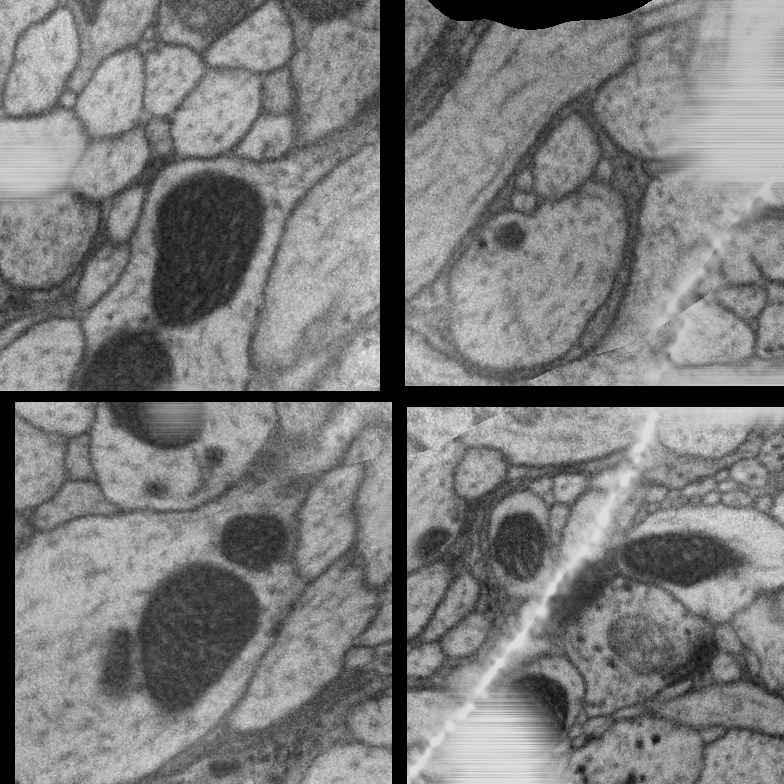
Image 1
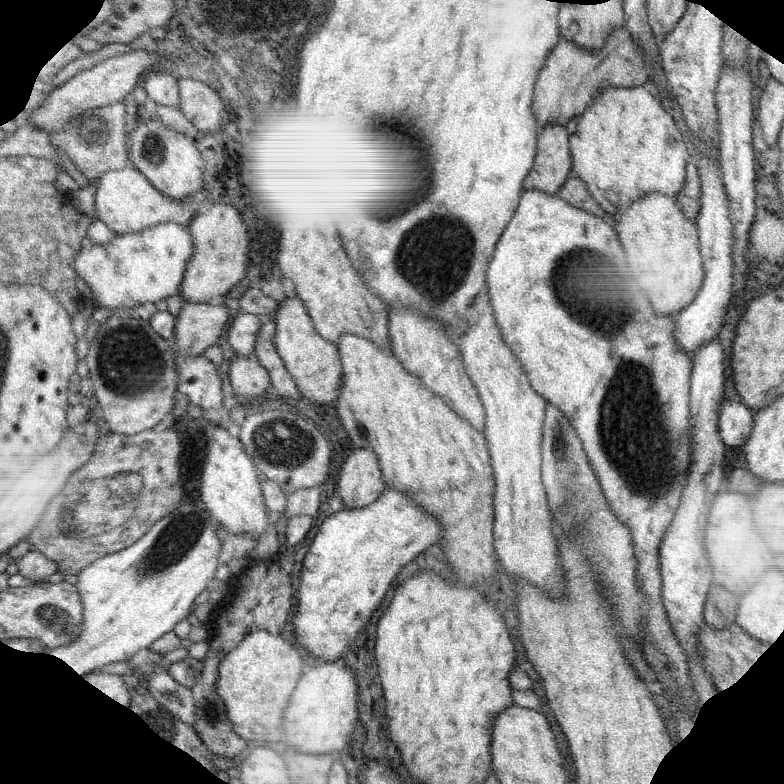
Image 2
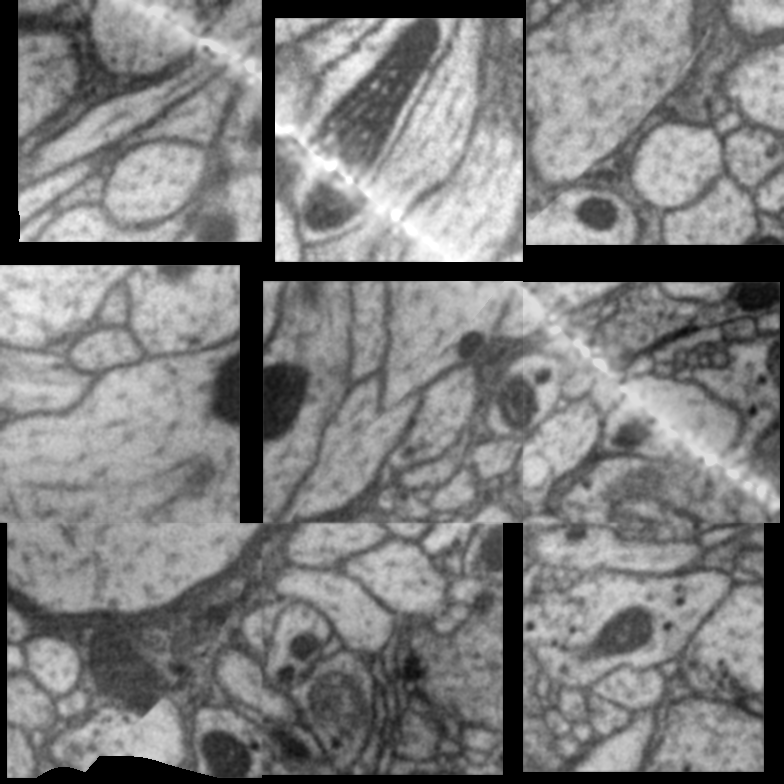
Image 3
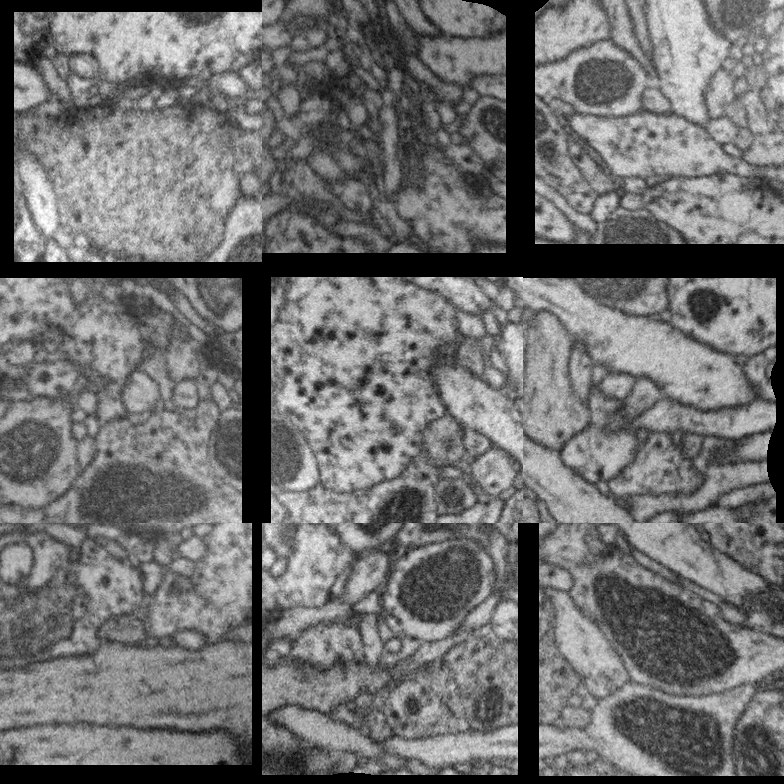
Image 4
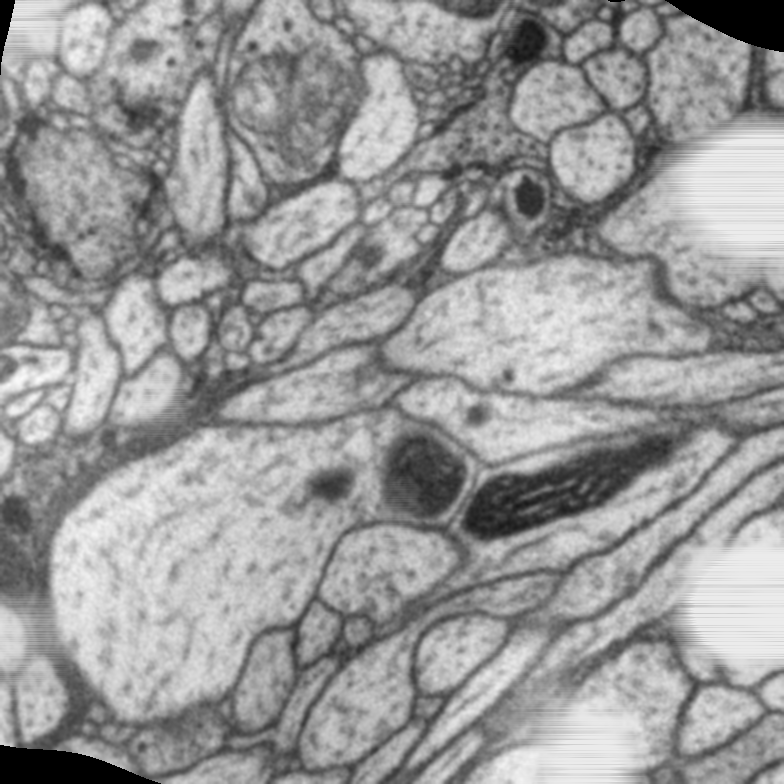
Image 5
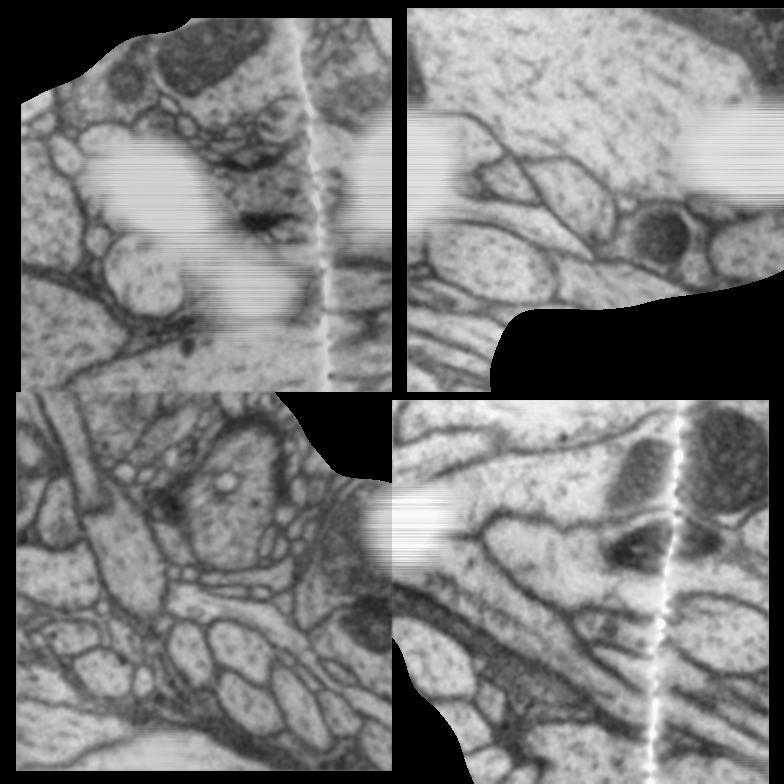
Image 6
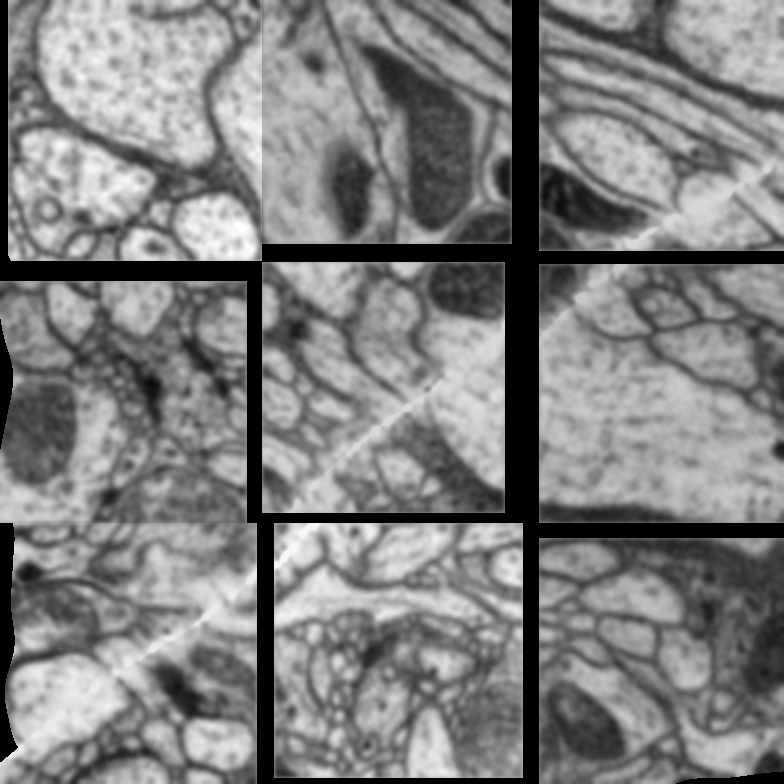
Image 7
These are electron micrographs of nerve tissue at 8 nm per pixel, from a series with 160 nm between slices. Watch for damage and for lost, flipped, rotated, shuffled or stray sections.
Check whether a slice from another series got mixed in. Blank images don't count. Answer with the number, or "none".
4

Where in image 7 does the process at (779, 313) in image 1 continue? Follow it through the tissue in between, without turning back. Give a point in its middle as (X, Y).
(74, 315)

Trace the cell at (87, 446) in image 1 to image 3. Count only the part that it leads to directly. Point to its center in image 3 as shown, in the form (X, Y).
(117, 313)

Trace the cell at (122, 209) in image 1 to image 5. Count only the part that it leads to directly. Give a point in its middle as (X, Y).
(699, 660)

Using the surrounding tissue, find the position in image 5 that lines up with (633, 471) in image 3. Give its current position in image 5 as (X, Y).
(326, 131)

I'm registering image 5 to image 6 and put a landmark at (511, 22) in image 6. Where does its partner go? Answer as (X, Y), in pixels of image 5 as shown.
(271, 455)

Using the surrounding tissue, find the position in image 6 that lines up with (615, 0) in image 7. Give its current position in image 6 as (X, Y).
(586, 764)

